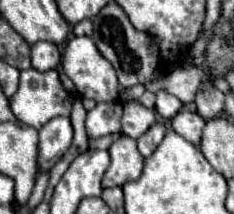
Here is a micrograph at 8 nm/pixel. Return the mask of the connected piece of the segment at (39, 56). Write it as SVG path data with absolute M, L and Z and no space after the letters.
M35 42L31 46L31 62L35 70L53 70L61 62L61 52L59 46L53 42Z

